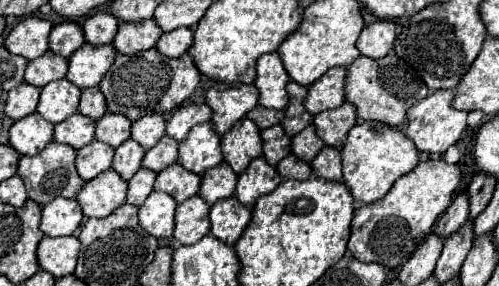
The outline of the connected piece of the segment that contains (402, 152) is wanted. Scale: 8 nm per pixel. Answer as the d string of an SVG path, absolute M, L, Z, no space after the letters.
M374 121L356 123L350 129L340 153L344 185L350 189L350 195L358 203L374 203L382 199L398 177L410 173L418 165L418 151L414 151L414 145L410 145L406 135L402 135L400 129Z

